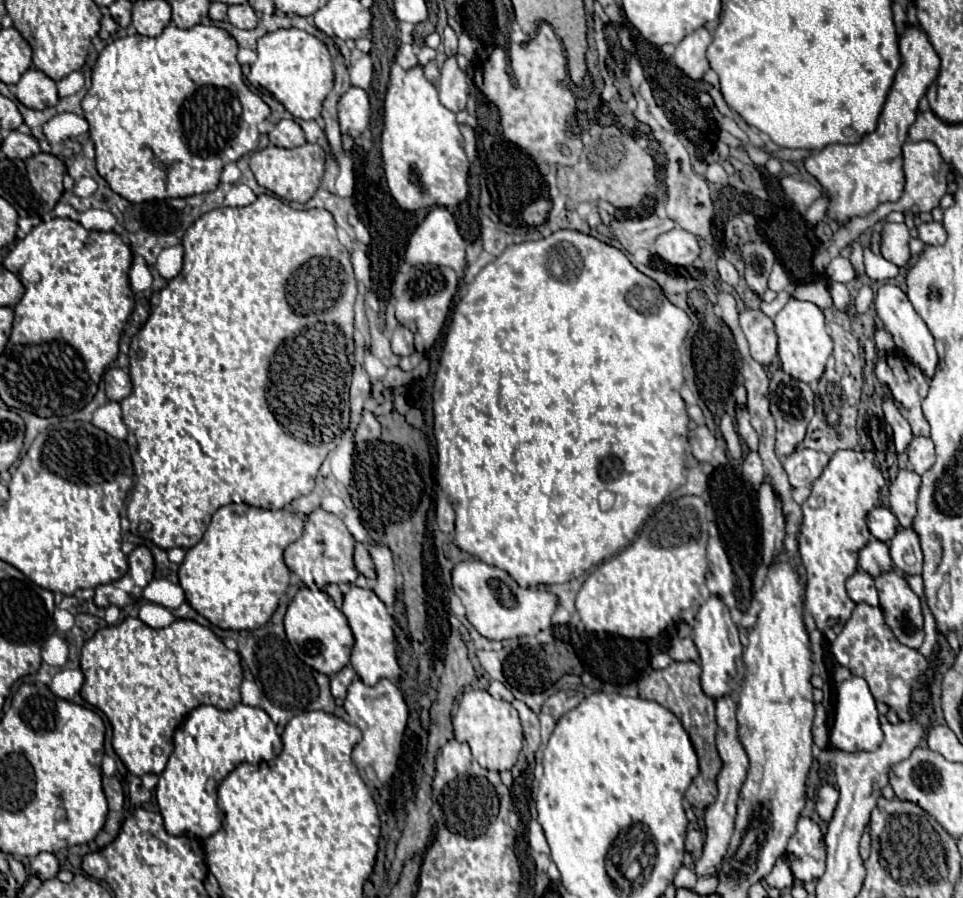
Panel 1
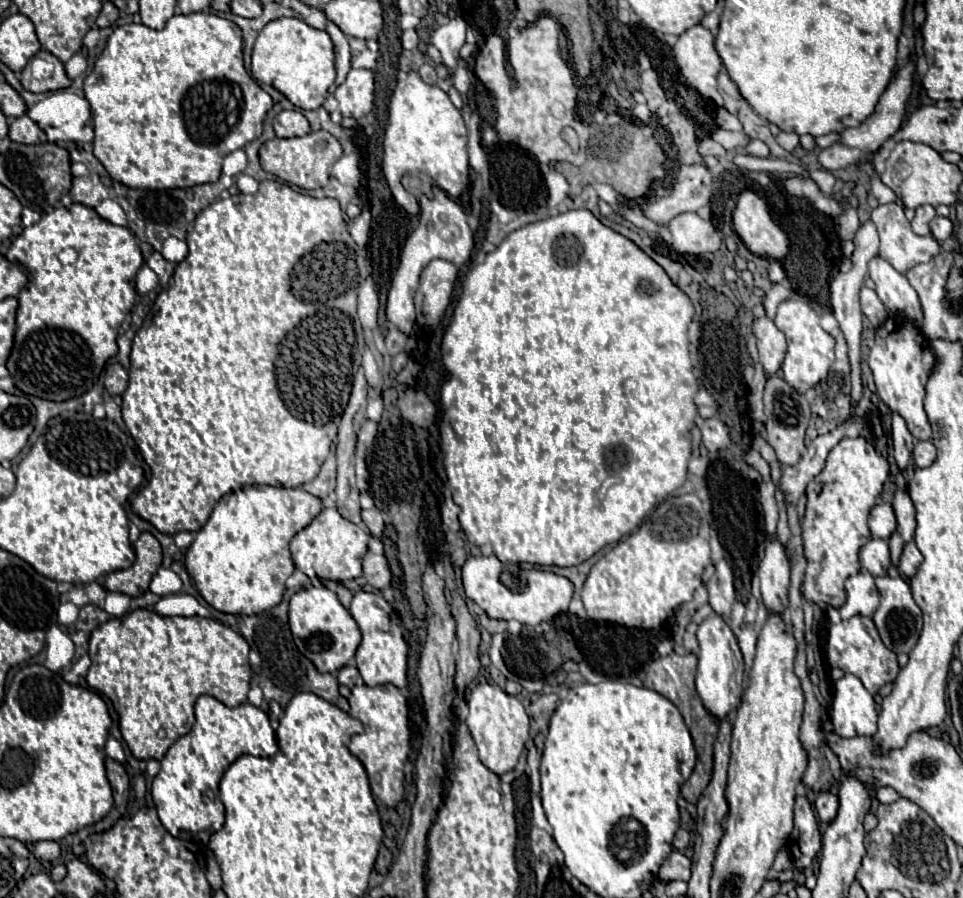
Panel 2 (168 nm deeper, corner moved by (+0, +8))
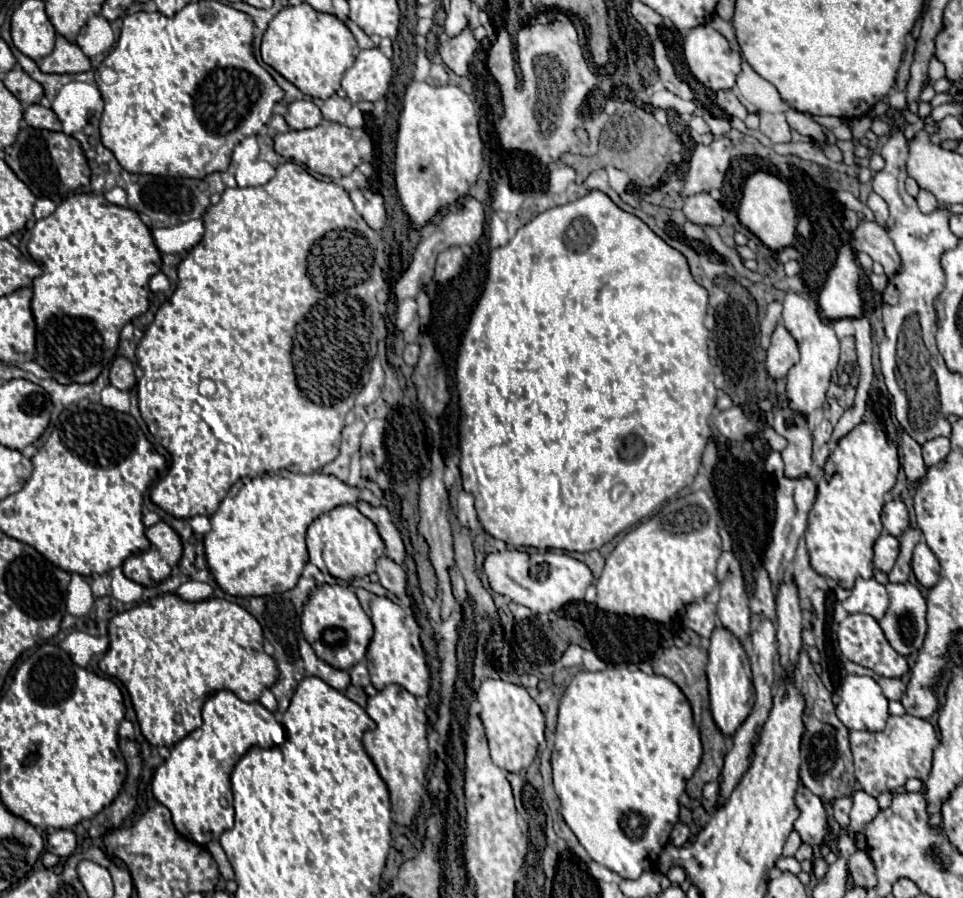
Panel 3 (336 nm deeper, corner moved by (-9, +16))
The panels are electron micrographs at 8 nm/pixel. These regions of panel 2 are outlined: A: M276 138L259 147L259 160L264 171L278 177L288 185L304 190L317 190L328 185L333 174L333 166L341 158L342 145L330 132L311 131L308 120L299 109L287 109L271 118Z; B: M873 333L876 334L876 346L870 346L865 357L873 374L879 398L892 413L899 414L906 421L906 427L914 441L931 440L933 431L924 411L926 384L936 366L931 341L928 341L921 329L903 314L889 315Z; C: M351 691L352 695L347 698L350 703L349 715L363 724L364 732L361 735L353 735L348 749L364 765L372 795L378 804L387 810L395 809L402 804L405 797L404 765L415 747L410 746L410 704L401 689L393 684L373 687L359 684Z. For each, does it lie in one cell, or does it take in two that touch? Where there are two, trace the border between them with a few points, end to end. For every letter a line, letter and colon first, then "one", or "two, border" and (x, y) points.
A: two, border (311, 131), (304, 135), (293, 137), (276, 137)
B: one
C: one

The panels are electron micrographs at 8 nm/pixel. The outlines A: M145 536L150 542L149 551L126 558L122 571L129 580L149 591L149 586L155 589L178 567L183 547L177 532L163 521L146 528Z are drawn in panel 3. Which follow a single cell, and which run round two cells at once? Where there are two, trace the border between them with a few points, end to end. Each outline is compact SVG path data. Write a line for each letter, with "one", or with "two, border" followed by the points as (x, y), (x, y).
A: one

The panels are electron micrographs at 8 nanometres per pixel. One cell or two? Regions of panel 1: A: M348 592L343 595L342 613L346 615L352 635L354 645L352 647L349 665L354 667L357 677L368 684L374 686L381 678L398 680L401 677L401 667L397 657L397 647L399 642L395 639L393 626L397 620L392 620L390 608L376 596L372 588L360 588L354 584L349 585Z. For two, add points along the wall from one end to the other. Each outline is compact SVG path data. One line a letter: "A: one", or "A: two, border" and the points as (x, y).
A: one

